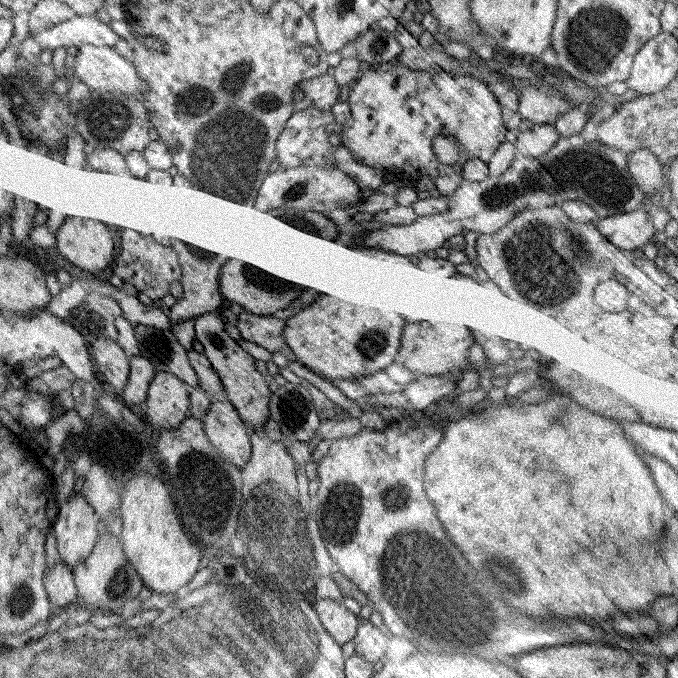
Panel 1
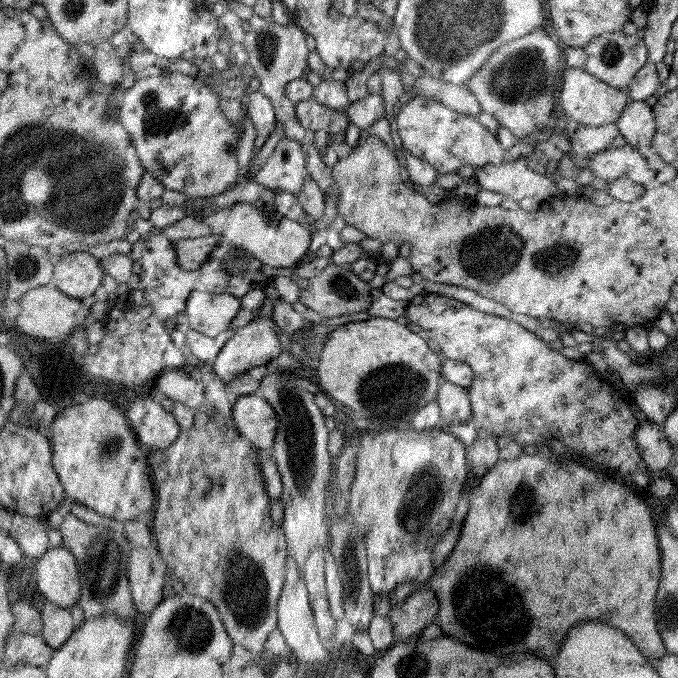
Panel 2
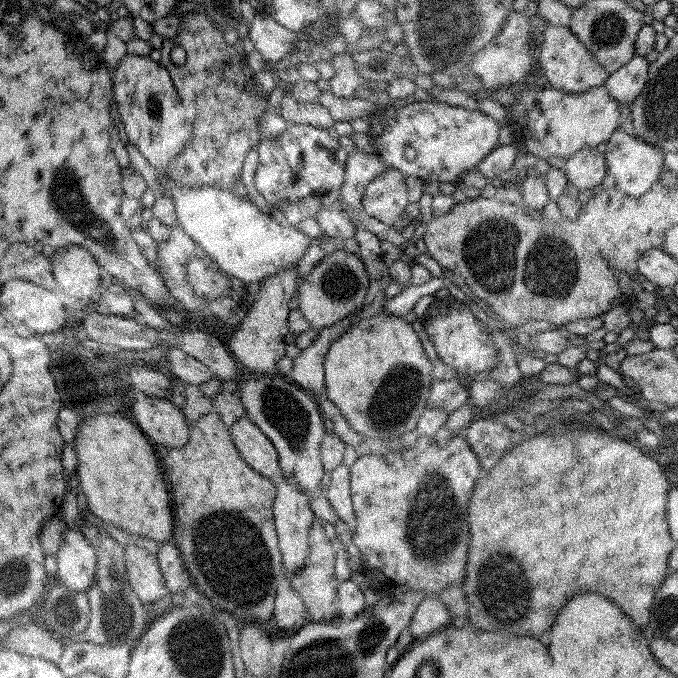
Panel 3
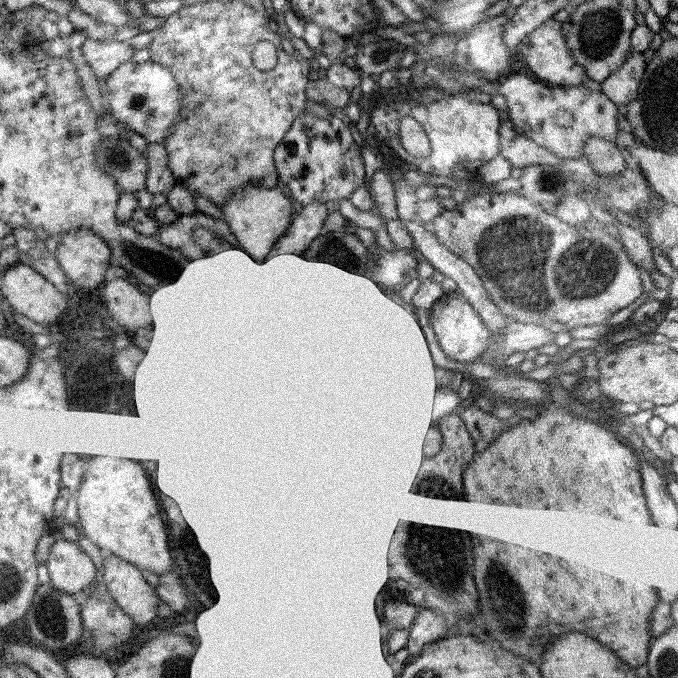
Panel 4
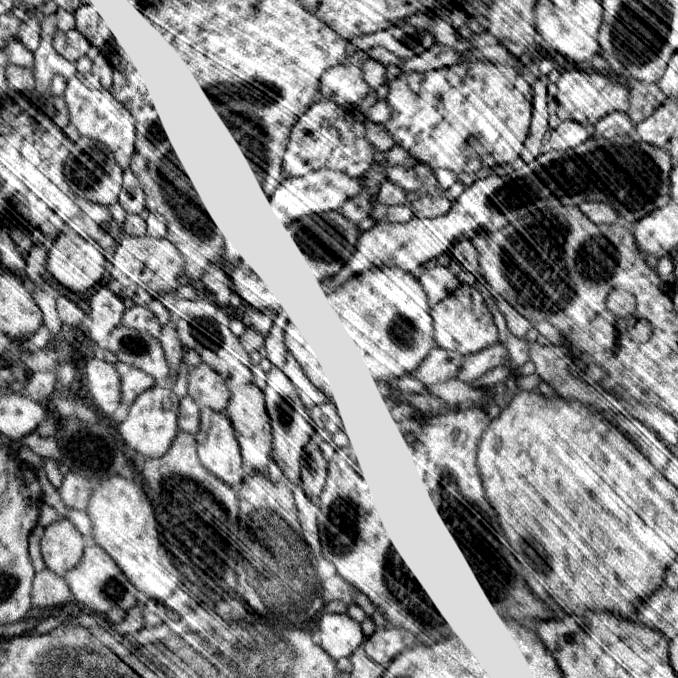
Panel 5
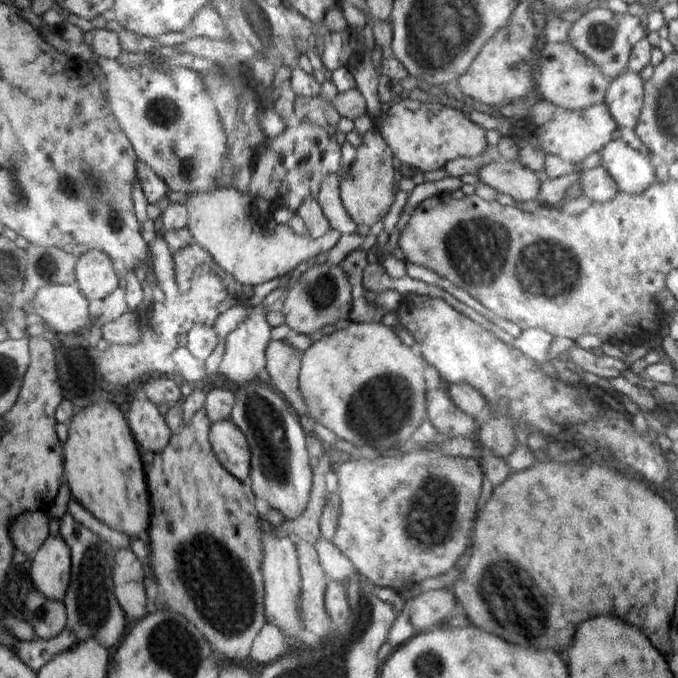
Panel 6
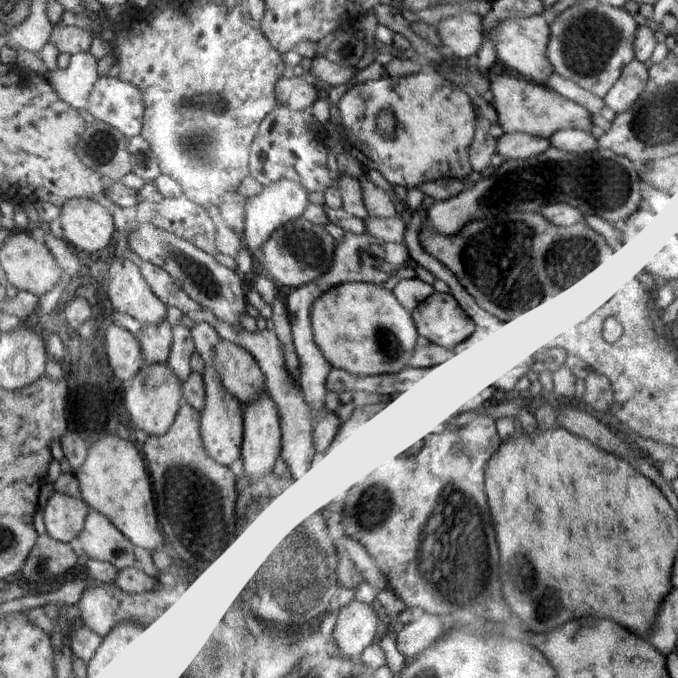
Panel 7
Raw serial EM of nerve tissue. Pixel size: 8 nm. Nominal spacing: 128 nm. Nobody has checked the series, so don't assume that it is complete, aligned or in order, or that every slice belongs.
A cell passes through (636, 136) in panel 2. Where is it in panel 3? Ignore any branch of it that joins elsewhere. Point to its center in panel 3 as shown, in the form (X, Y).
(628, 84)

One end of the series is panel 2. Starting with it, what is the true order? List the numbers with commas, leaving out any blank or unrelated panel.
2, 6, 3, 4, 7, 5, 1

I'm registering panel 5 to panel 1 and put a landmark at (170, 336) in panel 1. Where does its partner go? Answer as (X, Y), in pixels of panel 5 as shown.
(163, 339)

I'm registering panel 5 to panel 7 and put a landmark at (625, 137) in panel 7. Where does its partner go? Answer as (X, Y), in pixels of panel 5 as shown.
(668, 126)

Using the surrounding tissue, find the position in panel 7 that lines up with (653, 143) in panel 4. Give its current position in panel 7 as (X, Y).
(637, 144)

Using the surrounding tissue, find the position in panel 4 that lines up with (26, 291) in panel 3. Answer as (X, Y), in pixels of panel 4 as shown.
(33, 284)

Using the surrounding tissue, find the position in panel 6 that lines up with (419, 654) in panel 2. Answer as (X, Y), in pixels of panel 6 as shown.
(444, 647)

